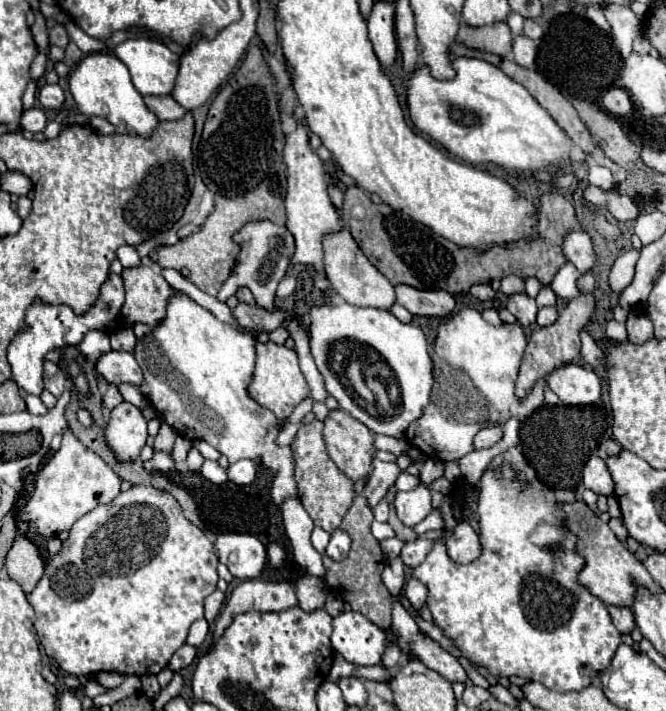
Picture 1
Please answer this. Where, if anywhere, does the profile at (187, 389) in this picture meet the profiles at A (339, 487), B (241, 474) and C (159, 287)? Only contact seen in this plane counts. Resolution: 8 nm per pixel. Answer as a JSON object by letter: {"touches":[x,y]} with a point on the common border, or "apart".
{"A":{"touches":[294,470]},"B":{"touches":[241,459]},"C":{"touches":[166,310]}}

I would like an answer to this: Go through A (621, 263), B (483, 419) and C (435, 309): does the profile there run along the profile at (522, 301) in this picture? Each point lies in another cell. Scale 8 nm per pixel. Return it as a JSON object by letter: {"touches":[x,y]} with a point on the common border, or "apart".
{"A":"apart","B":{"touches":[520,325]},"C":"apart"}

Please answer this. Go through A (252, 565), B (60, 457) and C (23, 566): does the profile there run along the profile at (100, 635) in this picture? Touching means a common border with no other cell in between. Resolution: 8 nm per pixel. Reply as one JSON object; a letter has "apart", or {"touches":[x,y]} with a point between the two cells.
{"A":{"touches":[214,550]},"B":{"touches":[92,510]},"C":{"touches":[39,579]}}

